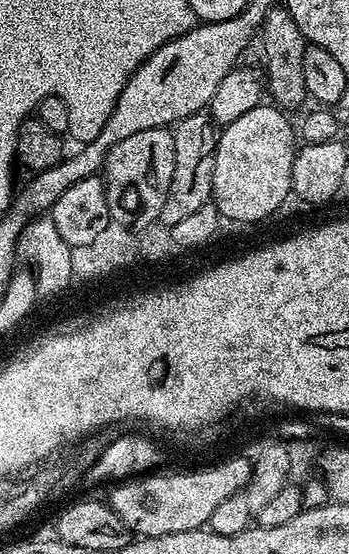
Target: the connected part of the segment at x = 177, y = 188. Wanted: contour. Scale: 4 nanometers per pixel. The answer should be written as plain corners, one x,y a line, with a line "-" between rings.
199,113
180,120
173,128
176,145
176,169
172,169
172,185
168,185
168,197
164,197
164,209
160,223
173,227
178,221
186,220
196,209
211,202
212,169
216,165
216,148
219,132
209,114

